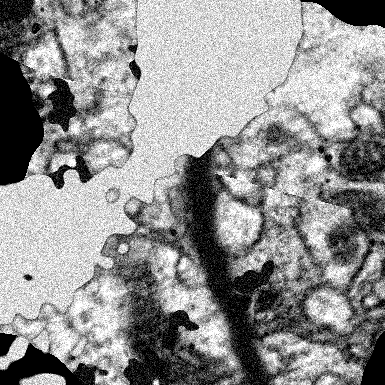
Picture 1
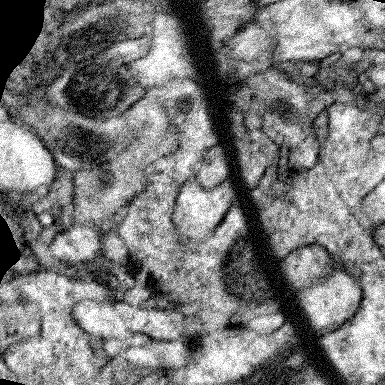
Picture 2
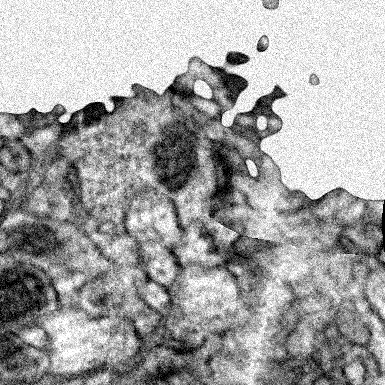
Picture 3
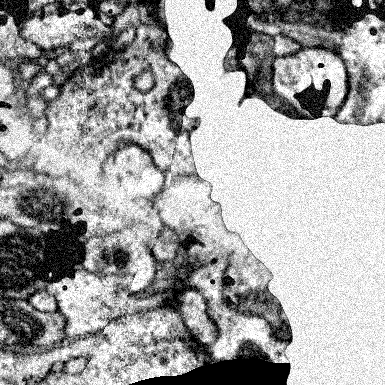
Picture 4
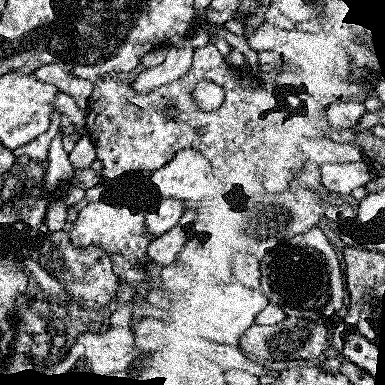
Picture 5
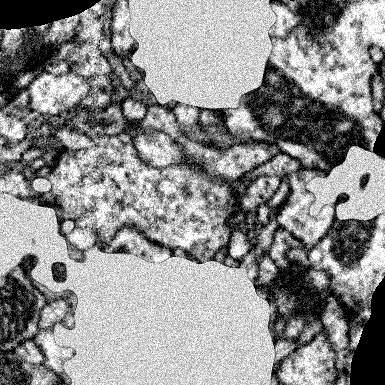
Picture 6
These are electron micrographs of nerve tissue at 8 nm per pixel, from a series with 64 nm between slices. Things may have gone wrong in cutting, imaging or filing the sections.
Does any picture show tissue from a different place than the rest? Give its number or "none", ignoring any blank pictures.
none

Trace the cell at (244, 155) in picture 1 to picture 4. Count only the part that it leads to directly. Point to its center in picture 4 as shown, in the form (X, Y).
(126, 253)

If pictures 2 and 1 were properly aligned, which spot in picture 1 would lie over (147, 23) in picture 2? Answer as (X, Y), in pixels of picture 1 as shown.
(364, 83)

